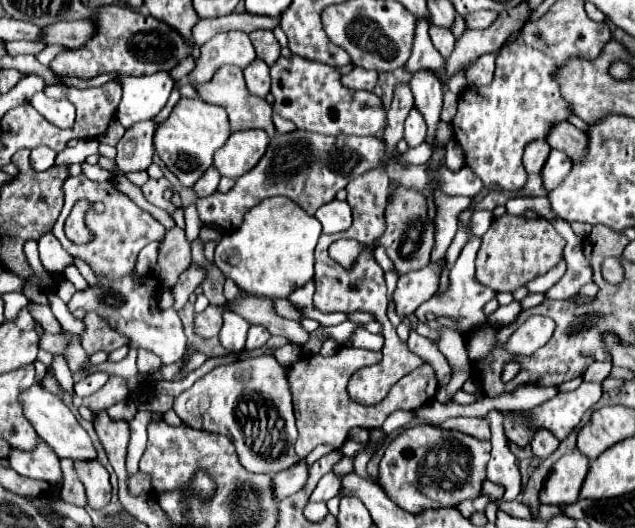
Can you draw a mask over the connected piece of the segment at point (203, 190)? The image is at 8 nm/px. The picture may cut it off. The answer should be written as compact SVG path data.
M209 167L209 169L205 171L205 175L195 183L193 191L197 193L197 197L207 197L207 195L211 195L211 193L215 193L215 191L217 191L219 179L221 179L219 171L217 171L215 167Z

